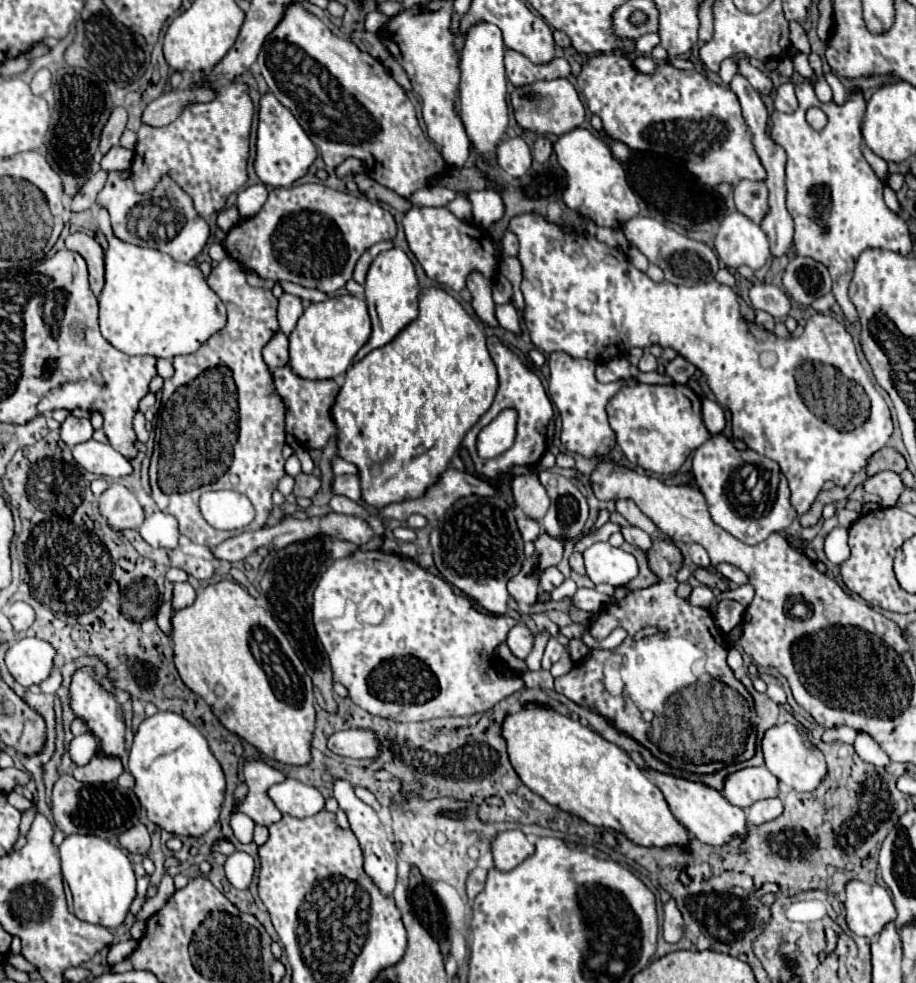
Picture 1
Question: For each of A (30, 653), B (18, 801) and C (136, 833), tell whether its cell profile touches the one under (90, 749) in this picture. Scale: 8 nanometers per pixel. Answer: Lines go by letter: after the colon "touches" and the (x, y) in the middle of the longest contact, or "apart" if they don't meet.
A: apart
B: apart
C: apart

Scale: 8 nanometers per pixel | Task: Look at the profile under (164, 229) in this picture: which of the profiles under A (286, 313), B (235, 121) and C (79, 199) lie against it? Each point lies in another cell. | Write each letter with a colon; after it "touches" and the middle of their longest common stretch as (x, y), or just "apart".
A: apart
B: touches (177, 185)
C: touches (99, 190)

